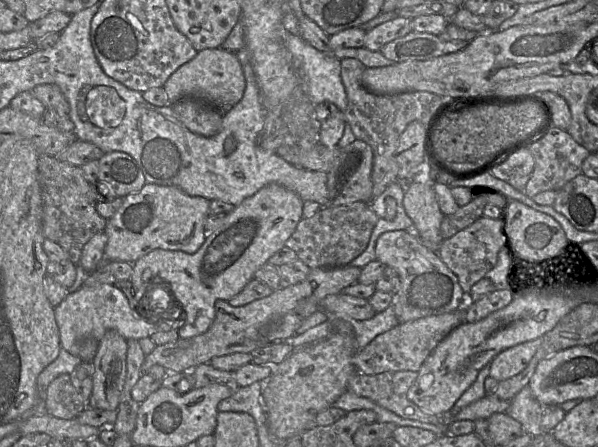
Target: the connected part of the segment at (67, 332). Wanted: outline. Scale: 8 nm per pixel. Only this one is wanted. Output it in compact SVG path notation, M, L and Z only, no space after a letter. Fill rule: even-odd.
M101 284L95 287L81 286L76 292L68 296L55 307L55 320L59 329L61 348L73 356L80 357L80 345L82 341L93 338L100 342L109 330L117 331L126 340L150 338L158 332L167 332L182 327L183 315L180 321L148 322L146 314L142 316L132 309L124 293L113 284Z

